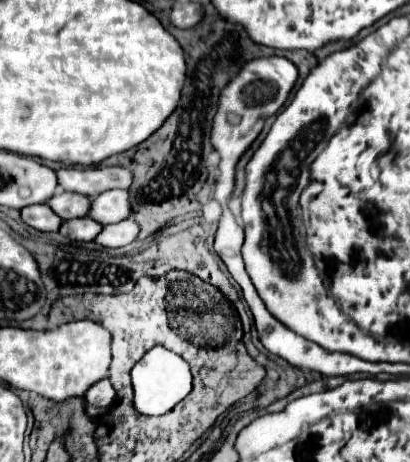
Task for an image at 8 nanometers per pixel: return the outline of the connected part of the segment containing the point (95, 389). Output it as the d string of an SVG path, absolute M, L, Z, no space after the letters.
M101 379L95 385L91 385L91 389L87 389L85 393L87 403L103 407L105 403L113 403L113 387L109 383L109 379Z

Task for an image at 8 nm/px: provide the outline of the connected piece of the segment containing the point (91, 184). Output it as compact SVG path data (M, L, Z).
M71 167L59 169L59 189L73 191L89 197L97 197L109 189L129 189L131 173L123 167Z

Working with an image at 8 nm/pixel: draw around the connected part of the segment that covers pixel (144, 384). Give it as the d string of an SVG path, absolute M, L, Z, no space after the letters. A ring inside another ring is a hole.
M159 345L145 353L145 357L133 367L131 377L133 377L133 389L135 389L135 409L143 415L163 415L171 411L179 401L183 401L189 395L191 383L193 383L193 377L185 359ZM157 393L165 393L169 399L165 397L165 401L157 401Z

